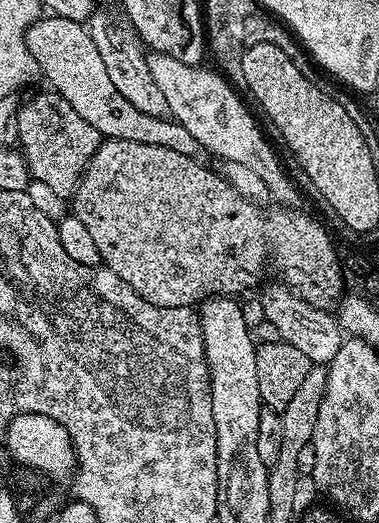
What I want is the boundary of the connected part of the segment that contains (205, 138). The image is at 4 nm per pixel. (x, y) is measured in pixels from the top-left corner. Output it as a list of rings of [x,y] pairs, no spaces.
[[[159,54],[149,55],[148,65],[150,74],[154,74],[154,82],[158,82],[162,94],[166,94],[172,120],[186,126],[213,157],[221,156],[221,161],[254,170],[254,174],[262,178],[269,197],[272,195],[280,204],[295,202],[296,188],[284,177],[284,168],[275,150],[268,145],[263,130],[256,125],[255,118],[248,113],[239,94],[232,89],[235,87],[219,71],[178,62],[178,58]]]

